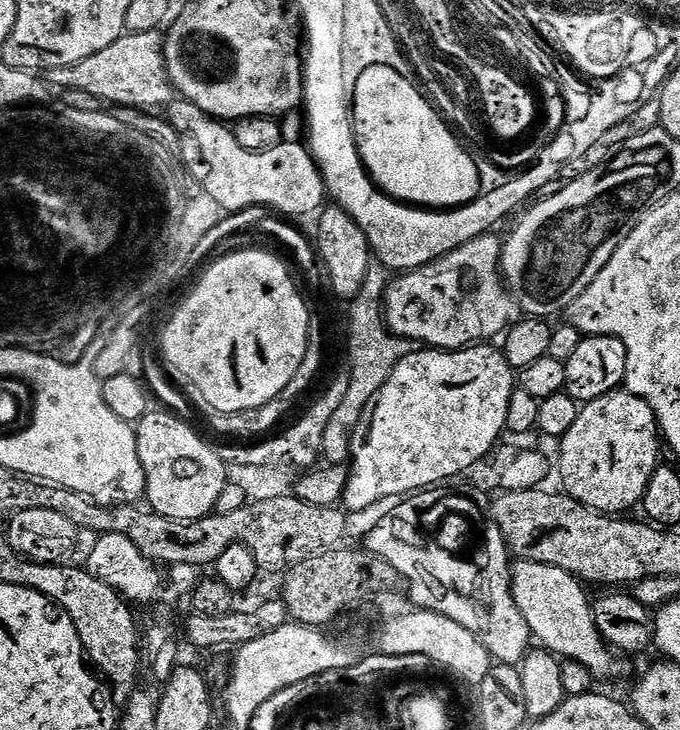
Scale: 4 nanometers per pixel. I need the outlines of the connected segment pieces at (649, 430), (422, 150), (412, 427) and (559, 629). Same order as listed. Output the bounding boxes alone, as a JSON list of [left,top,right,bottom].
[[560,388,662,514],[354,64,481,210],[343,346,518,513],[512,560,624,680]]

